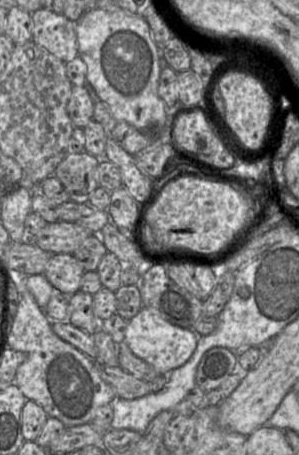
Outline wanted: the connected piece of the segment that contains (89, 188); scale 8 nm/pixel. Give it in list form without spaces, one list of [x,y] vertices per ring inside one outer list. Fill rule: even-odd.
[[[85,151],[69,153],[56,167],[54,175],[64,185],[70,200],[86,205],[99,186],[96,170],[100,158]]]

